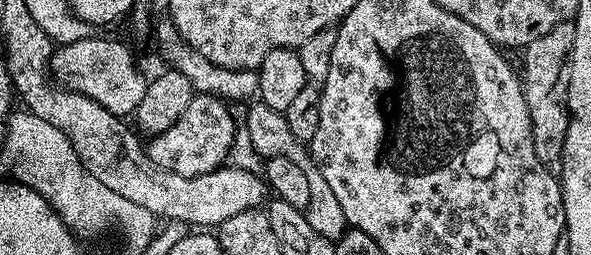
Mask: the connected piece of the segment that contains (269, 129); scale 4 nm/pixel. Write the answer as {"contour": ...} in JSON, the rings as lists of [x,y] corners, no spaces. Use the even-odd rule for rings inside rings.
{"contour":[[[261,103],[249,104],[247,109],[248,133],[246,132],[246,141],[248,145],[257,151],[272,149],[268,151],[271,151],[275,156],[294,159],[294,163],[298,163],[298,167],[302,167],[302,171],[306,171],[310,179],[310,203],[306,210],[310,227],[314,227],[314,231],[318,231],[318,235],[329,239],[342,237],[346,230],[344,212],[342,207],[338,207],[338,199],[334,199],[334,191],[330,191],[330,183],[326,183],[326,179],[322,179],[322,175],[314,168],[309,146],[305,142],[299,141],[294,135],[294,131],[290,131],[290,123],[284,118],[283,112],[271,110],[270,107]]]}

